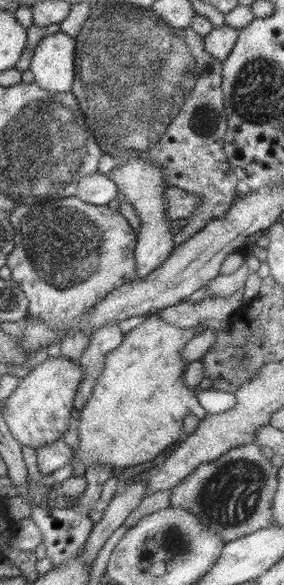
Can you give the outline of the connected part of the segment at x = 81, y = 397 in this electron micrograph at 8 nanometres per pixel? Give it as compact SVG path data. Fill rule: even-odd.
M108 323L94 330L90 344L82 356L76 359L85 372L75 398L74 407L77 410L84 409L87 400L90 400L97 380L104 370L106 355L118 348L124 337L125 332L122 332L119 323Z

